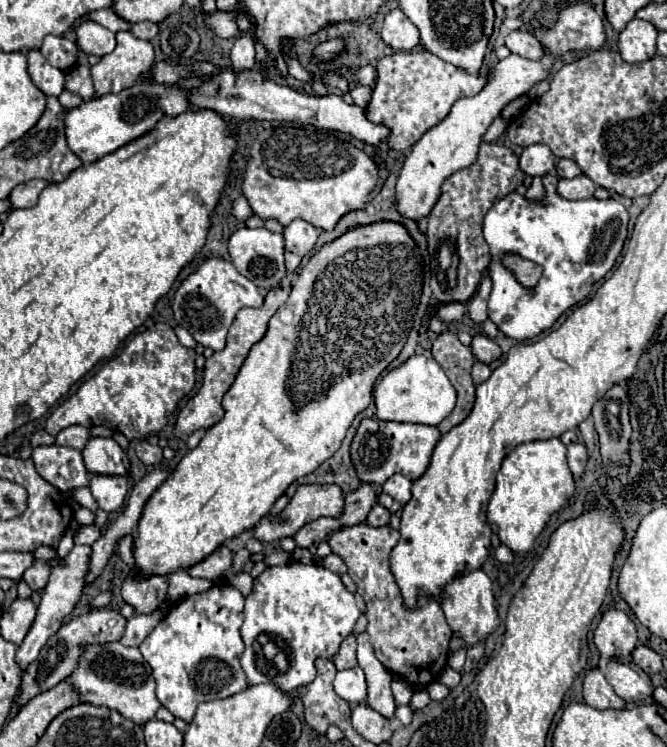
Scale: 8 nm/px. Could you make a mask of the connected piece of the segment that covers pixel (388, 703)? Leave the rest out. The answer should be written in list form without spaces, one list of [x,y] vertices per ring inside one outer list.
[[[367,632],[357,636],[357,660],[359,660],[359,666],[365,672],[365,678],[367,678],[367,704],[373,710],[377,710],[381,716],[393,718],[397,706],[395,706],[391,688],[389,688],[391,674],[375,658]]]

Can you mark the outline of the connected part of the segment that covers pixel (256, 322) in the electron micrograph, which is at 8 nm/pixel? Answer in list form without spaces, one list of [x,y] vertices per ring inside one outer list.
[[[271,288],[265,296],[265,302],[261,308],[241,308],[227,332],[227,346],[221,350],[221,352],[215,352],[207,362],[205,362],[205,368],[203,368],[203,384],[199,388],[199,392],[189,398],[189,402],[185,404],[185,408],[179,412],[177,416],[177,422],[175,422],[175,436],[181,438],[181,440],[187,440],[195,430],[199,428],[211,428],[217,420],[221,420],[223,416],[223,408],[221,408],[221,398],[223,394],[229,390],[229,386],[233,384],[245,356],[249,354],[251,346],[261,340],[261,336],[265,334],[265,328],[267,328],[267,322],[269,318],[273,316],[273,312],[287,300],[287,292],[283,288]]]

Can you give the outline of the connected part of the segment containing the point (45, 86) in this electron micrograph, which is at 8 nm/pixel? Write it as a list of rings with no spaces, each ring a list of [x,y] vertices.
[[[29,50],[29,76],[45,96],[59,96],[65,88],[65,74],[53,68],[39,50]]]

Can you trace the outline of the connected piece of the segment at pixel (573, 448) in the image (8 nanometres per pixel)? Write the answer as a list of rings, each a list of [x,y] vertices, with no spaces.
[[[575,442],[567,448],[567,462],[571,468],[571,474],[575,480],[579,480],[585,472],[585,464],[587,464],[587,448],[581,442]]]

